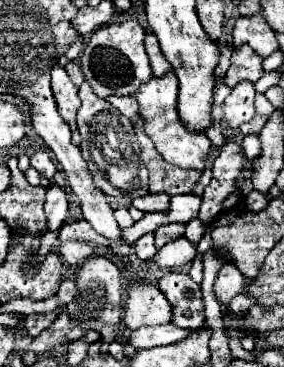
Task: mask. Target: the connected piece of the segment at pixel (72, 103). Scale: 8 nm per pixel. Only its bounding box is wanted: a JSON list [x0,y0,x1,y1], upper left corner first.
[51,65,81,129]

